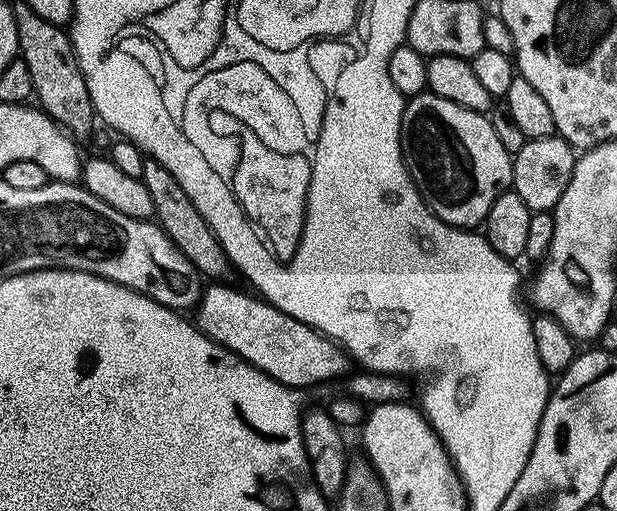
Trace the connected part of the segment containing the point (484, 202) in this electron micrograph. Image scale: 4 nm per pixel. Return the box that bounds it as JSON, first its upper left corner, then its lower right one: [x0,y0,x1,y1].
[400,90,513,229]

